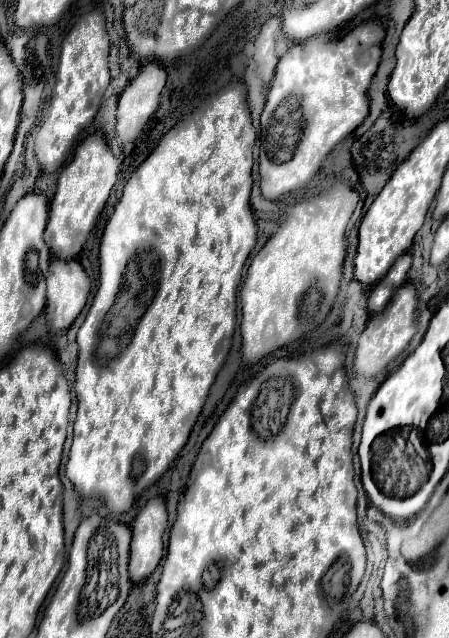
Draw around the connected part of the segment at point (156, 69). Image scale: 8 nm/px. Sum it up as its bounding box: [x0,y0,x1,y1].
[115,61,165,145]

